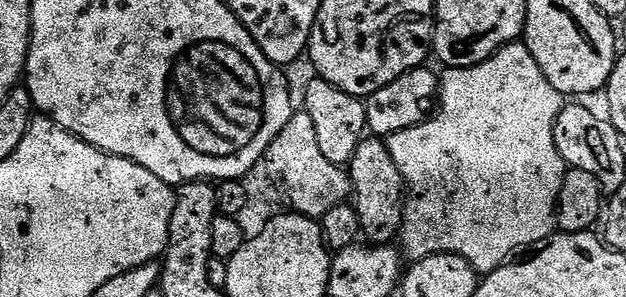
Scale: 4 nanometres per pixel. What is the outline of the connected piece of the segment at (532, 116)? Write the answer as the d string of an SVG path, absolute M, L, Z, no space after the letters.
M523 42L507 44L506 47L499 48L490 59L482 61L481 64L475 64L469 68L447 69L440 76L440 95L434 115L423 124L414 126L410 130L402 130L398 134L387 137L386 140L388 154L393 159L393 166L399 172L399 178L406 189L406 195L402 200L402 219L399 221L400 232L398 224L398 240L400 236L401 244L399 247L403 255L412 256L411 259L417 261L434 252L449 252L470 260L472 267L477 270L483 269L484 260L488 263L489 269L494 269L500 267L513 254L529 248L534 242L542 242L542 238L551 236L554 231L552 223L556 197L561 184L566 179L565 162L554 146L554 122L564 109L565 103L565 97L561 96L558 90L554 90L550 82L546 82L546 74L542 74L538 62L534 62L534 54L530 54L527 44Z

